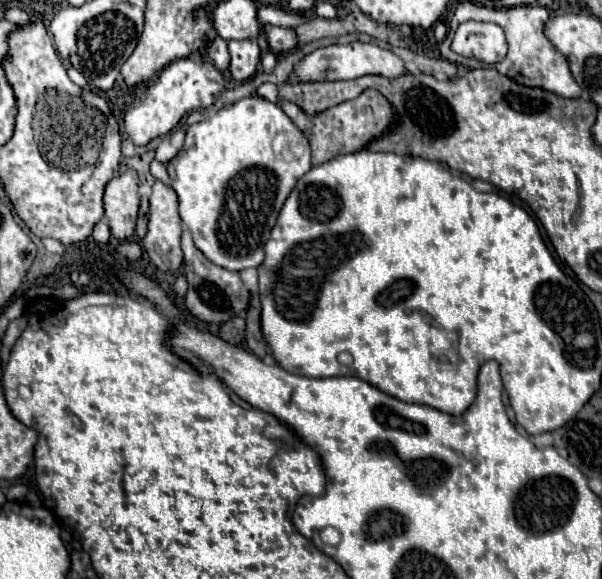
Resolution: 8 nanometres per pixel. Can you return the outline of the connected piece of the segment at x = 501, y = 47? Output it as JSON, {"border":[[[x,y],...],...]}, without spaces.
{"border":[[[463,23],[453,39],[451,49],[463,57],[475,57],[483,63],[499,63],[507,55],[507,41],[501,27],[493,23]]]}

